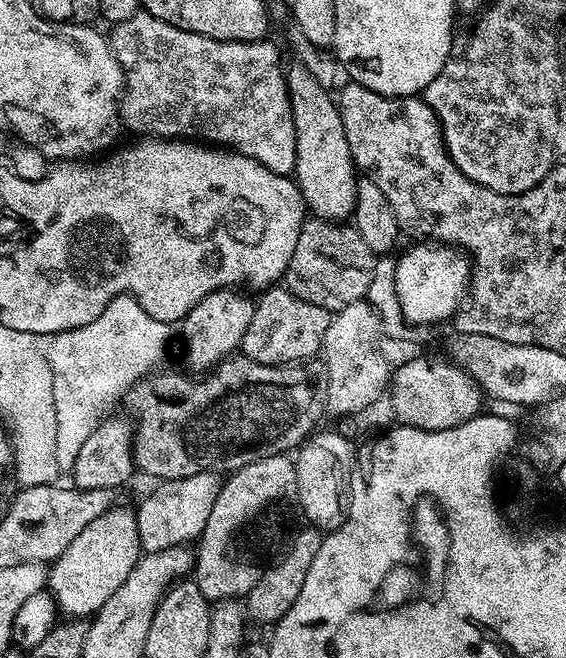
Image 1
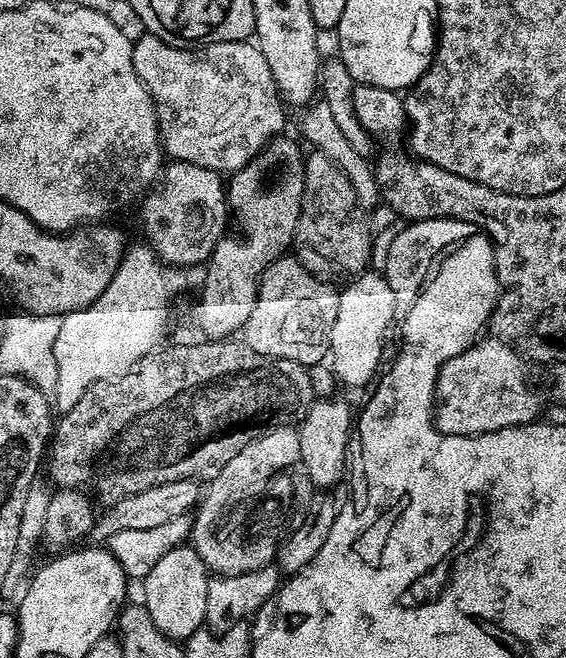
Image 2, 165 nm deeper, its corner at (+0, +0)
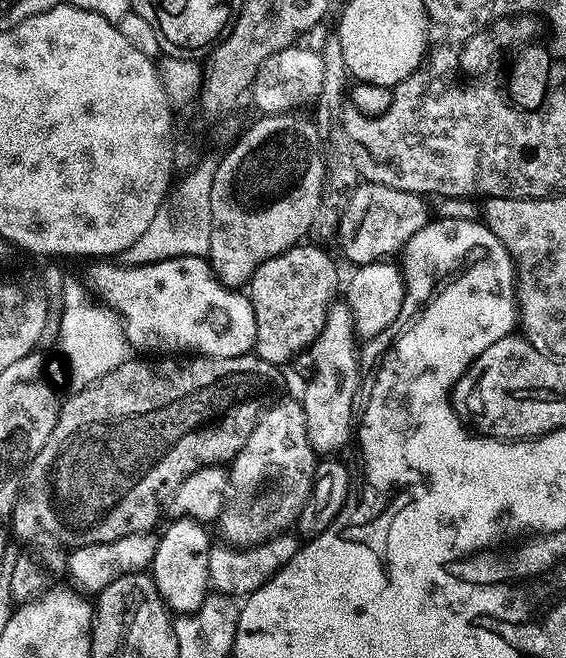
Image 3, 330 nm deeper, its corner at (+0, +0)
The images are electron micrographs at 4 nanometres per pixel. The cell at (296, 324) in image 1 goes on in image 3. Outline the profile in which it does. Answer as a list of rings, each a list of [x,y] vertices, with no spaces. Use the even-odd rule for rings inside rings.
[[[301,242],[258,266],[246,292],[256,319],[255,355],[283,366],[300,351],[311,349],[326,320],[336,292],[336,264],[320,248]]]

